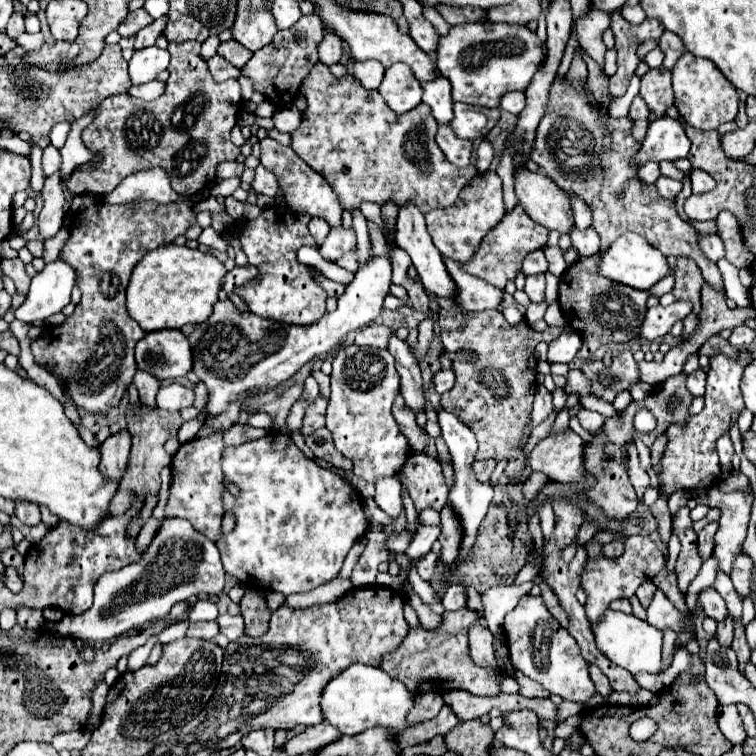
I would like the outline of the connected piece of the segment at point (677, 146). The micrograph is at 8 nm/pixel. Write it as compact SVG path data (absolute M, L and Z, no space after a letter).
M660 117L650 123L644 145L634 155L634 163L644 165L648 161L672 161L682 159L690 151L690 139L686 137L684 125L680 125L680 119L672 117Z

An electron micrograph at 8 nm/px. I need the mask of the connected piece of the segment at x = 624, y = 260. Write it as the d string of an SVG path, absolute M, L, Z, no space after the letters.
M624 233L608 249L598 253L598 273L602 277L608 277L610 281L624 283L624 285L630 285L634 289L644 289L646 291L658 279L672 273L672 269L668 267L666 257L662 257L652 245L648 245L648 241L644 241L644 237L640 237L636 233Z

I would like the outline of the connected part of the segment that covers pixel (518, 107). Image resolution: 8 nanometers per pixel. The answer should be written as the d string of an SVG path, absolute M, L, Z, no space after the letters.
M510 91L502 97L502 105L500 105L504 111L510 111L514 115L522 113L524 107L526 107L526 95L524 91Z

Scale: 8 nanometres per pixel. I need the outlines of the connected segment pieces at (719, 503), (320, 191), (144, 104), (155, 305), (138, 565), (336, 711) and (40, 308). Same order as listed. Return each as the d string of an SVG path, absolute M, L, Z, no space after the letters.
M712 487L706 493L704 503L710 507L718 507L722 511L720 527L714 535L714 559L718 561L718 571L730 575L734 559L742 553L742 543L746 539L746 529L750 521L750 509L752 509L752 491L734 491L734 493L722 493L716 487Z
M264 137L260 141L260 147L262 147L260 161L268 171L272 171L276 175L276 179L280 183L280 189L286 195L286 203L288 203L290 209L294 209L296 213L310 215L310 217L322 217L322 219L326 219L326 223L330 227L340 227L342 225L342 207L338 203L338 197L320 173L316 173L304 159L300 159L294 153L292 147L284 147L284 145L276 143L270 137Z
M184 41L184 43L170 43L168 51L172 55L170 61L170 77L166 81L166 91L162 97L154 101L142 101L132 97L130 93L112 95L100 103L98 117L82 131L84 145L96 155L102 155L100 165L90 167L90 163L80 165L64 179L68 191L82 195L106 195L110 193L122 179L130 173L162 167L172 183L172 189L180 195L192 195L208 189L216 179L216 165L220 161L234 161L240 155L240 149L230 141L230 131L238 121L238 113L242 109L242 93L240 83L236 79L228 79L224 83L216 83L208 71L206 61L200 57L200 43L198 41Z
M164 245L162 249L146 253L144 259L134 267L126 289L128 313L146 333L204 323L212 315L226 273L226 267L212 253Z
M166 517L152 543L136 563L124 569L104 573L94 585L94 605L84 615L64 615L56 629L44 631L52 637L72 637L84 641L106 641L142 627L148 621L162 619L172 605L188 601L192 595L218 595L224 587L224 567L220 553L208 537L198 533L186 519Z
M354 663L324 687L322 709L326 721L336 725L344 735L358 735L372 727L400 733L408 727L406 717L414 709L414 695L402 685L402 681L390 679L382 669Z
M62 261L48 263L30 285L26 301L16 309L16 319L24 323L46 321L48 317L60 313L70 303L70 293L74 287L74 271Z

